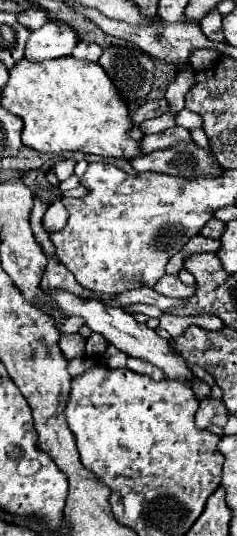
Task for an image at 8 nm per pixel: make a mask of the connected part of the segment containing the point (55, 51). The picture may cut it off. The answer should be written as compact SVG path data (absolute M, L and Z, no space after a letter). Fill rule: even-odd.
M47 22L39 30L33 30L25 44L25 58L31 62L43 62L51 58L69 56L77 44L77 34L63 22Z

